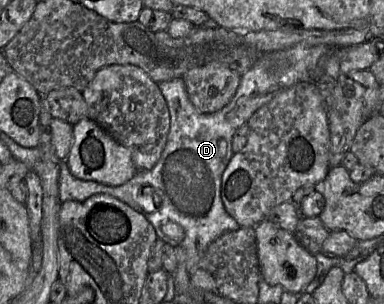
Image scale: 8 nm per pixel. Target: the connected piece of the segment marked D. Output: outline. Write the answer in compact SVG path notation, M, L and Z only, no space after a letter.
M297 44L292 47L289 47L287 49L281 49L281 50L275 50L275 51L269 51L265 52L260 59L253 65L253 67L248 70L246 73L244 73L241 76L239 86L236 90L236 93L230 100L230 102L224 106L222 109L220 109L217 112L214 113L209 113L209 114L204 114L200 113L195 106L192 104L190 101L187 91L186 91L186 86L185 82L182 78L176 78L170 81L164 81L158 83L158 87L165 98L165 101L167 103L168 109L169 109L169 114L170 114L170 127L169 127L169 132L167 136L167 141L165 144L165 147L161 153L161 156L157 163L153 166L152 169L150 170L138 170L136 174L126 183L119 185L119 186L109 186L105 185L96 181L91 181L91 180L81 180L76 177L74 177L69 168L68 165L66 164L65 161L60 162L60 170L59 170L59 197L61 202L65 202L68 200L74 200L74 201L84 201L87 198L89 198L92 195L95 194L107 194L110 196L113 196L120 201L126 203L129 205L131 208L136 210L137 212L141 213L154 227L155 232L157 234L157 238L161 239L165 243L171 245L173 248L176 246L181 246L185 251L186 251L186 269L190 275L190 271L197 265L199 262L200 258L203 256L205 250L207 249L208 245L214 241L216 238L221 236L222 234L229 232L229 231L236 231L240 228L240 225L237 223L237 221L231 217L227 211L224 208L222 199L221 199L221 183L222 183L222 175L223 172L225 171L227 165L229 164L232 156L233 156L233 151L232 151L232 139L233 136L236 132L236 130L243 124L247 123L249 118L252 116L254 112L256 112L259 108L261 108L263 105L267 104L269 101L272 100L272 98L279 93L281 90L288 88L296 83L299 82L305 82L305 81L312 81L316 78L316 68L321 61L323 57L325 57L332 49L334 48L342 48L342 47L329 47L325 45L307 45L307 44Z

